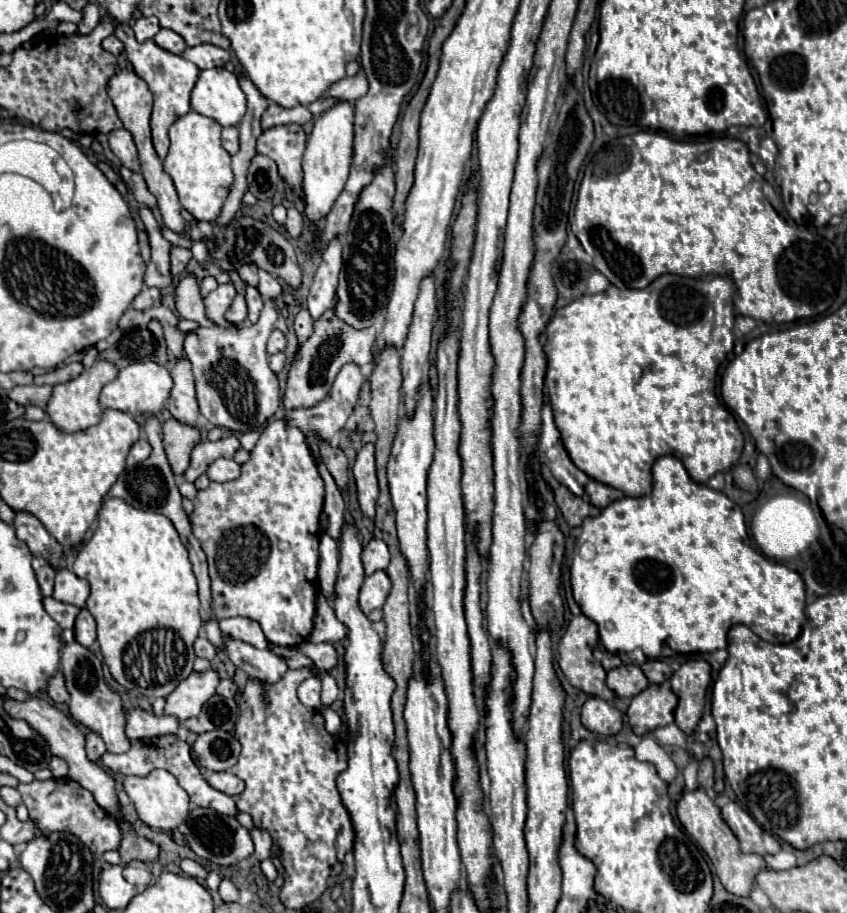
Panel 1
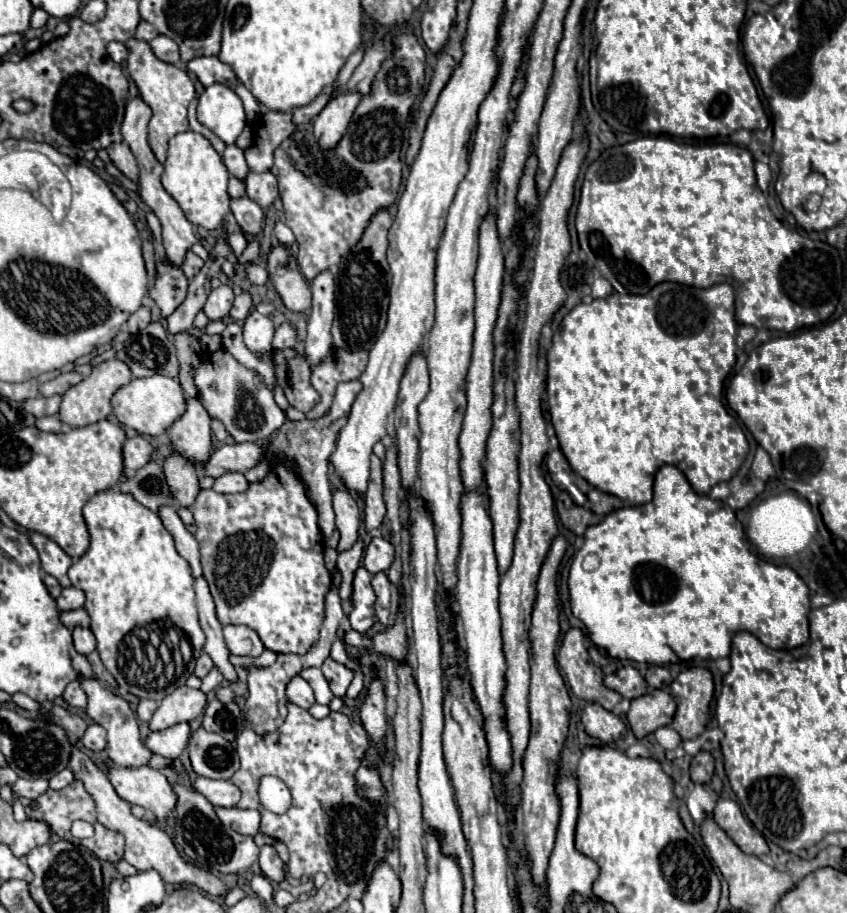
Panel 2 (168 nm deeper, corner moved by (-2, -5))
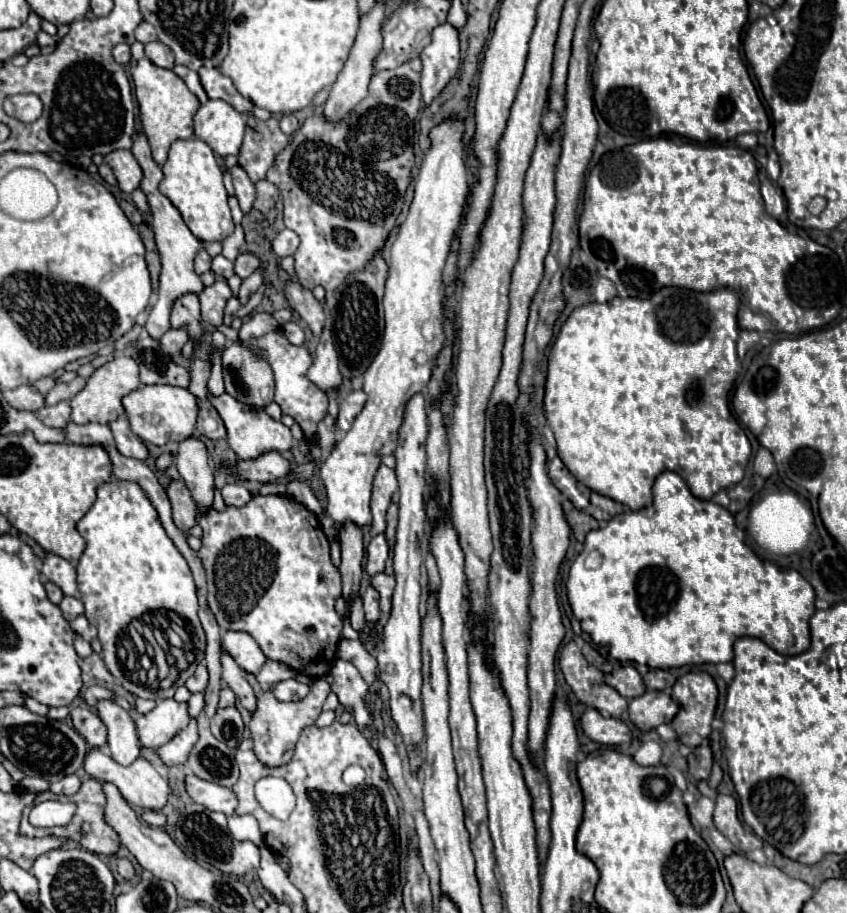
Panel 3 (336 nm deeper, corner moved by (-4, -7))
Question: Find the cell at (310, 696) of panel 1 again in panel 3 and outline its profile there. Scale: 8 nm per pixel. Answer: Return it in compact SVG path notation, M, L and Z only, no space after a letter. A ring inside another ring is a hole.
M282 680L278 684L274 684L274 694L278 700L282 702L290 702L290 700L302 700L306 698L306 694L310 692L308 684L302 684L298 680Z

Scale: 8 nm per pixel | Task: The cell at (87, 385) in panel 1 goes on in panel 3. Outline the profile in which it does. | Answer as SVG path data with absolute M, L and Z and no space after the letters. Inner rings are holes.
M118 356L104 366L100 366L86 382L86 386L70 400L72 406L72 422L76 424L88 424L88 422L100 422L100 424L110 424L124 416L122 408L122 396L128 392L136 390L140 386L138 380L138 364L128 358L128 356Z

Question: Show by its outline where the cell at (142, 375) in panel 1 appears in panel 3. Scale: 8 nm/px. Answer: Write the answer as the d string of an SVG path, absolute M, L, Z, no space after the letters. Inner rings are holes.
M154 384L154 386L140 386L138 390L126 394L122 398L130 430L140 436L146 444L166 446L168 442L180 442L188 438L196 428L198 406L196 398L186 390L170 384Z

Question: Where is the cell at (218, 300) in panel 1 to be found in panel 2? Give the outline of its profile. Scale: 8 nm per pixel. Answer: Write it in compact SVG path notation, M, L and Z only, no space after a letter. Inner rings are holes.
M222 284L208 294L208 300L202 310L210 320L226 320L230 314L232 302L234 302L232 288L228 284Z

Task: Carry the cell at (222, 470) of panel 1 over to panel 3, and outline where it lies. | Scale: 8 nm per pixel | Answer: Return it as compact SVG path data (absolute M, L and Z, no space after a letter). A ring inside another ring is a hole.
M232 482L222 488L222 498L228 506L244 506L250 502L252 494L246 486L242 486L242 482Z

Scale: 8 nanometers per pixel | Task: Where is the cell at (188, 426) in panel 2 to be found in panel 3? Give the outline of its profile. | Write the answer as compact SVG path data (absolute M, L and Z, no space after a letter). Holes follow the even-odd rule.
M192 434L190 438L178 442L176 468L192 492L198 512L206 512L214 498L214 476L208 464L206 444L198 436Z

